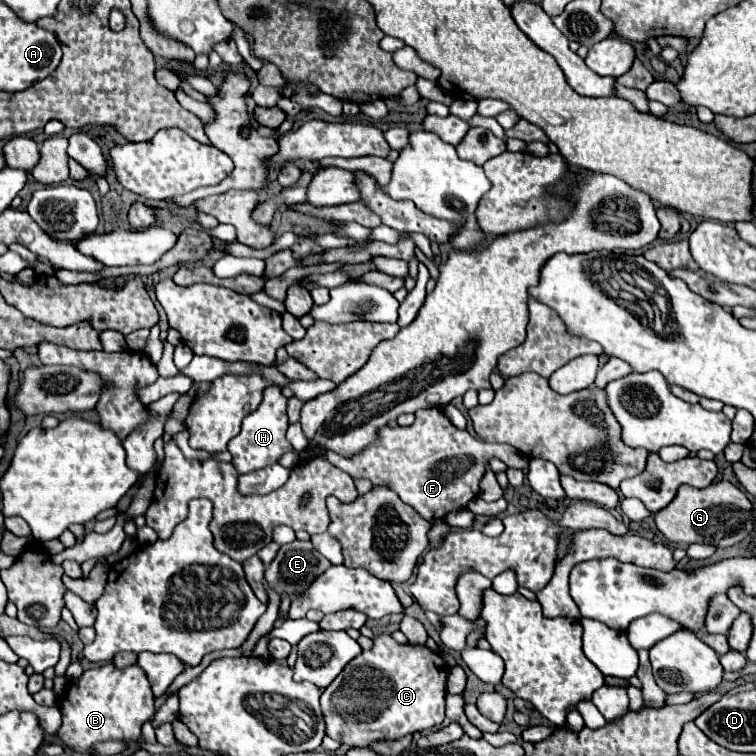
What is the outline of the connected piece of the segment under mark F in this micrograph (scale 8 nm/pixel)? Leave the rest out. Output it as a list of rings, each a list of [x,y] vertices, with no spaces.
[[[431,406],[425,410],[417,410],[417,420],[415,424],[411,424],[409,428],[401,428],[401,426],[385,426],[385,430],[381,432],[381,442],[369,446],[369,450],[365,450],[365,454],[357,454],[357,458],[341,458],[339,454],[329,452],[327,460],[341,468],[343,472],[347,472],[353,480],[357,478],[365,478],[369,480],[373,486],[387,486],[389,490],[397,492],[399,498],[409,504],[411,508],[415,508],[429,524],[429,548],[439,548],[445,540],[445,536],[449,534],[451,526],[445,522],[445,516],[449,512],[457,512],[463,510],[473,498],[479,496],[479,482],[481,476],[485,474],[485,464],[491,458],[499,458],[503,460],[509,468],[519,468],[525,470],[529,466],[529,458],[525,454],[521,454],[519,450],[515,450],[509,444],[489,444],[489,442],[481,442],[475,440],[467,430],[457,430],[449,418],[443,412],[443,406]]]

